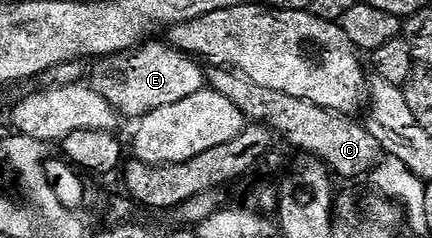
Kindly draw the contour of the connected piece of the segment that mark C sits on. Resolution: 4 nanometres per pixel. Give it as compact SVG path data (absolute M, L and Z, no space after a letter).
M224 66L208 69L207 84L212 91L223 94L227 102L235 102L246 121L266 124L280 135L282 132L299 151L305 152L301 154L320 160L334 177L341 179L342 176L345 180L353 180L356 176L368 177L383 159L379 142L375 142L364 123L352 115L332 112L323 106L315 106L315 102L291 98L291 94L271 90L268 86L259 86L259 82L251 82L251 78L243 73Z

